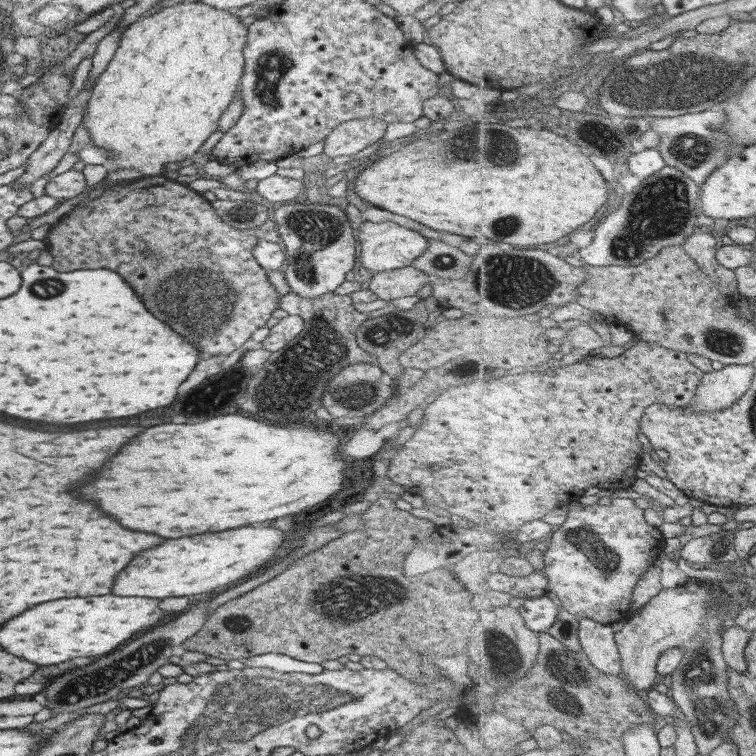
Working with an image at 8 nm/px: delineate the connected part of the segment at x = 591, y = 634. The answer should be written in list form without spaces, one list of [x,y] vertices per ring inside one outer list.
[[[592,618],[579,619],[579,622],[579,638],[592,664],[607,674],[623,674],[622,656],[616,641],[618,626],[606,625]]]

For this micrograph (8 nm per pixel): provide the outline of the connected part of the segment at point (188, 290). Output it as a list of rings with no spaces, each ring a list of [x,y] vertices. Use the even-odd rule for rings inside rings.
[[[159,174],[106,189],[87,205],[65,213],[50,227],[44,242],[53,258],[50,266],[56,271],[101,266],[121,274],[155,318],[161,318],[161,322],[177,330],[177,334],[181,332],[193,346],[201,346],[201,354],[223,358],[240,345],[247,346],[253,331],[263,327],[271,312],[278,308],[280,295],[252,255],[259,236],[257,229],[240,230],[226,225],[199,192],[175,182],[170,175]],[[145,248],[149,248],[153,256],[141,256]],[[183,272],[193,276],[193,280],[183,280]],[[185,306],[195,308],[195,312],[185,312]]]

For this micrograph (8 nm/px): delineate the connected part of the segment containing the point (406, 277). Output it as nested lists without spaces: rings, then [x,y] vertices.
[[[411,265],[395,270],[379,271],[373,274],[368,289],[377,298],[389,301],[403,296],[413,296],[417,290],[430,282],[431,278]]]

